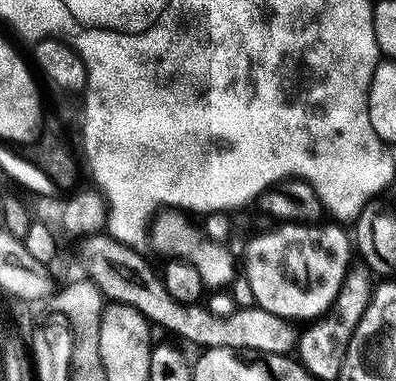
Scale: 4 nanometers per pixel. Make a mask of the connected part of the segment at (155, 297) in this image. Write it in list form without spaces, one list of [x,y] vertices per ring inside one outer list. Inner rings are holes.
[[[105,233],[85,236],[81,243],[85,278],[93,281],[98,292],[107,300],[136,309],[155,328],[163,327],[164,330],[195,343],[198,349],[227,347],[237,351],[290,355],[297,348],[300,331],[299,328],[294,328],[297,326],[289,319],[276,317],[276,313],[268,313],[257,305],[239,307],[228,317],[213,316],[206,305],[181,303],[173,299],[162,284],[161,274],[150,268],[150,263],[142,256],[141,250],[124,245]]]

